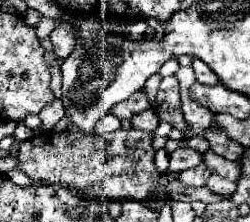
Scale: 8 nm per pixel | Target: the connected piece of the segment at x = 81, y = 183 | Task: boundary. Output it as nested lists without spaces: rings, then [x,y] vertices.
[[[75,127],[47,131],[21,143],[17,167],[35,181],[63,185],[87,199],[109,197],[117,201],[145,201],[161,179],[161,173],[155,167],[153,139],[153,133],[139,129],[117,133],[117,137],[109,137],[109,141],[97,133],[83,133]]]

